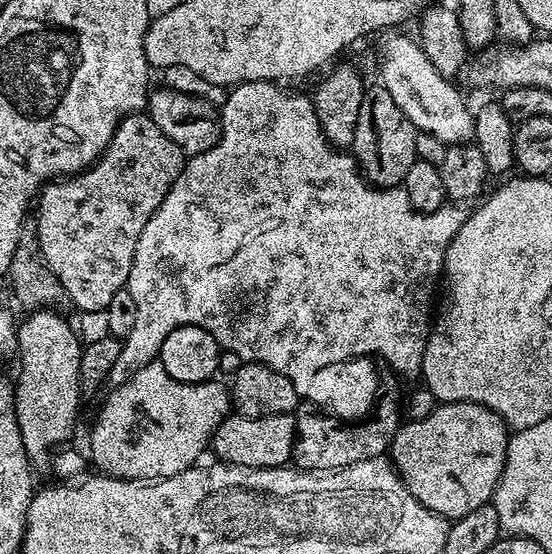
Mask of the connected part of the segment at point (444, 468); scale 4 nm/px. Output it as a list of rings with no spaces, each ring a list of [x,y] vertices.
[[[439,403],[429,417],[413,419],[400,426],[391,442],[389,458],[405,486],[421,505],[448,521],[454,521],[492,502],[495,487],[503,475],[508,438],[507,424],[497,413],[493,413],[493,409],[476,403]]]

